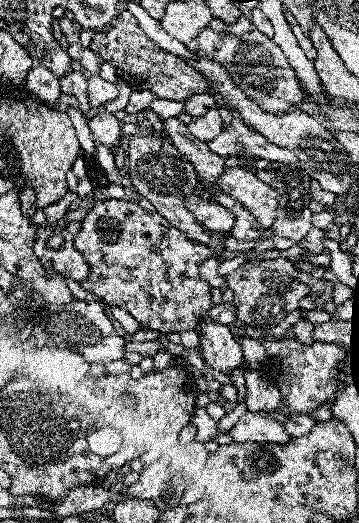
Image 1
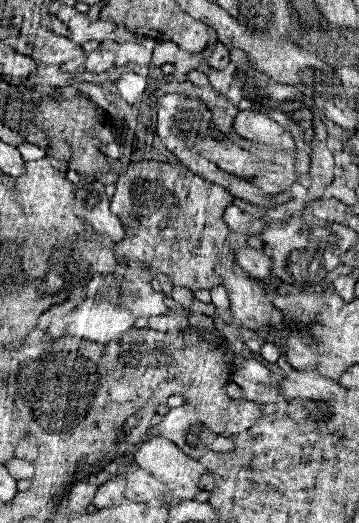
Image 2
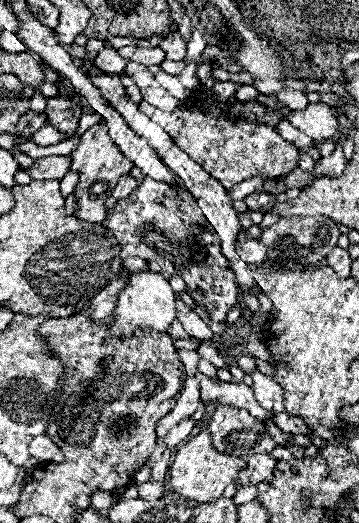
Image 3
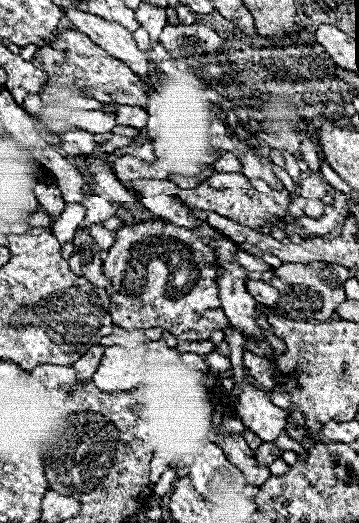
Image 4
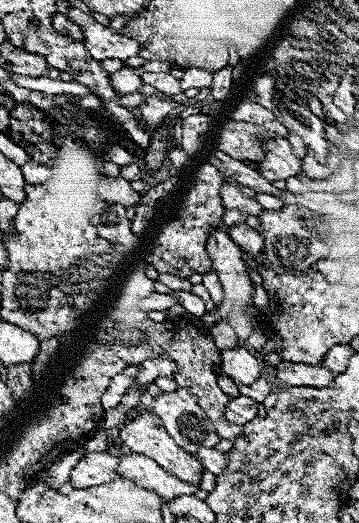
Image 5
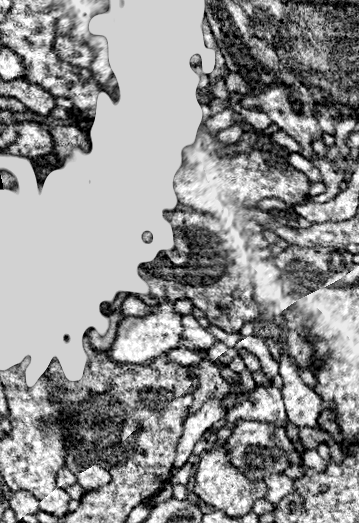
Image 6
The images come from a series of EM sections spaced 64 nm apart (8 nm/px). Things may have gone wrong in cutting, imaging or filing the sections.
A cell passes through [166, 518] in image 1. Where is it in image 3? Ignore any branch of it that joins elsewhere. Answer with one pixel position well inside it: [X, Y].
[261, 467]

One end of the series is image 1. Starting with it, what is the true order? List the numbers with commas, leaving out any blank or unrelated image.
1, 2, 5, 4, 6, 3

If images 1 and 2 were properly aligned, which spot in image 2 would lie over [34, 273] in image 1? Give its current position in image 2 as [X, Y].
[73, 232]

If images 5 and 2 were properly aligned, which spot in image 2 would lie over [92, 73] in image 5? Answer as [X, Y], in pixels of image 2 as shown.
[73, 61]

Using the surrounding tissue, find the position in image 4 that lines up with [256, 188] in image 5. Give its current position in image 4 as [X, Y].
[265, 249]

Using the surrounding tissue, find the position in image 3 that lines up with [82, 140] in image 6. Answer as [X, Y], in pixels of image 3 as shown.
[73, 111]

